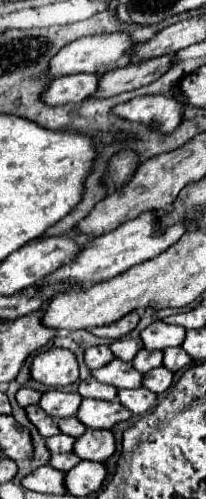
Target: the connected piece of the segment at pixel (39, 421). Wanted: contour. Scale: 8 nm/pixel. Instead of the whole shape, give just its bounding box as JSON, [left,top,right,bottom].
[26,406,60,436]

